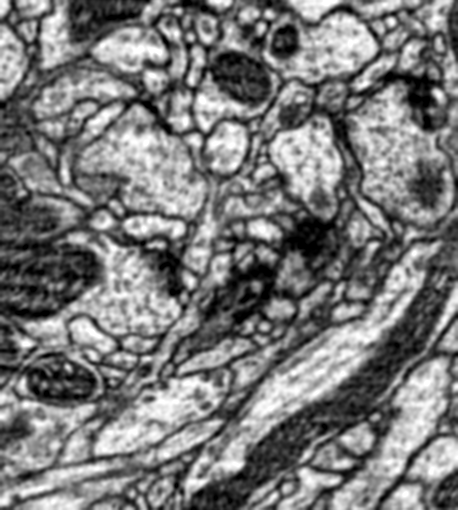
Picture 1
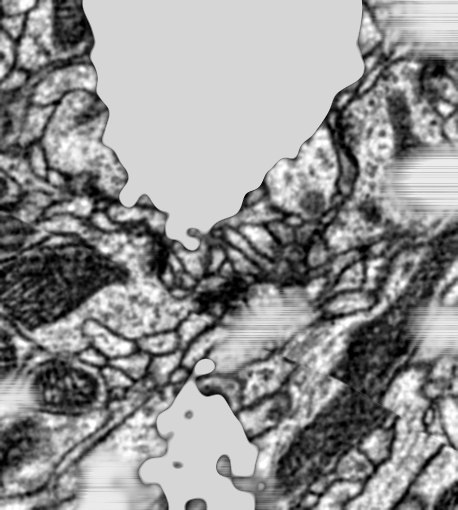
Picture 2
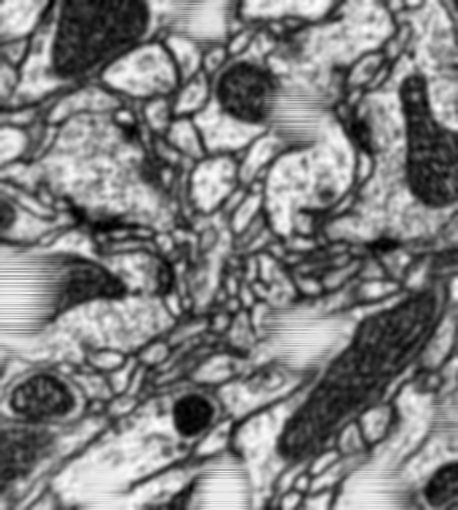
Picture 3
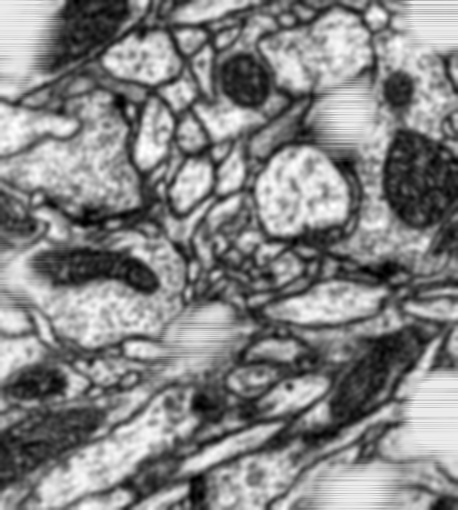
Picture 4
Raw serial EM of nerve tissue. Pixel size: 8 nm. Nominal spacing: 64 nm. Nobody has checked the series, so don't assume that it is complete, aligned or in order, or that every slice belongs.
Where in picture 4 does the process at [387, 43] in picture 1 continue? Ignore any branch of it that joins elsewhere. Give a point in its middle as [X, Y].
[366, 80]

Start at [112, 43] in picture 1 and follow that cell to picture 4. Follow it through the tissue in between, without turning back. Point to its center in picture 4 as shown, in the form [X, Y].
[147, 56]

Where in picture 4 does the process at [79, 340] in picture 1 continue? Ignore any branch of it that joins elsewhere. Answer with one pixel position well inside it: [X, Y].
[138, 349]

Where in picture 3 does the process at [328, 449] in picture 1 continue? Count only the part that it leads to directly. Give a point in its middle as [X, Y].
[349, 441]

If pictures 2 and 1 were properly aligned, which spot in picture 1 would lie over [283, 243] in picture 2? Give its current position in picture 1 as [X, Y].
[295, 240]

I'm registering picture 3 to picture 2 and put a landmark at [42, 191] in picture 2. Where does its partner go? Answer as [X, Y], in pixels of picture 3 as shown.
[47, 212]

